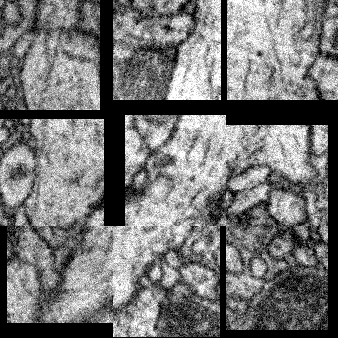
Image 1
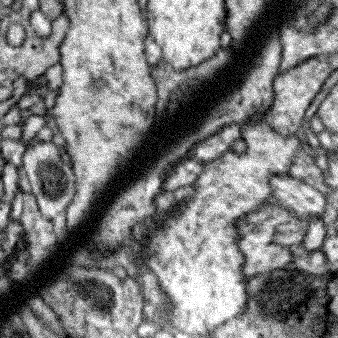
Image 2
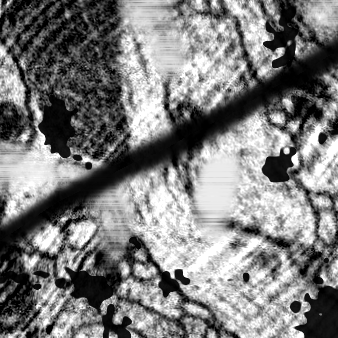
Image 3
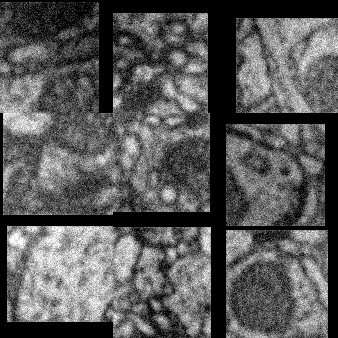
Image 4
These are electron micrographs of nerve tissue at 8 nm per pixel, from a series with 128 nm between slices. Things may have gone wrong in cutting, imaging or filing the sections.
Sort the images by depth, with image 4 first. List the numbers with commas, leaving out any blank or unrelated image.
4, 3, 1, 2

